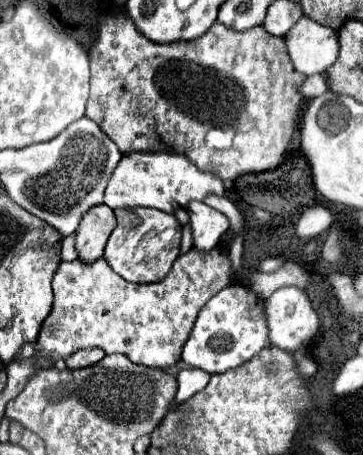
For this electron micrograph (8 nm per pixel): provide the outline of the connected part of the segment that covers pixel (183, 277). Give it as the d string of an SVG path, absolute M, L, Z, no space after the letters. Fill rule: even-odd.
M191 248L187 254L179 256L173 262L171 272L161 282L155 284L133 284L123 280L119 274L115 274L109 268L105 258L99 258L93 264L81 264L81 260L61 262L57 266L57 272L53 274L55 300L49 316L41 326L37 338L37 350L41 356L51 358L51 362L55 362L57 358L67 358L69 354L81 348L101 348L107 354L123 354L131 362L149 368L163 370L175 366L181 360L181 348L185 346L185 340L191 334L199 310L205 306L205 302L211 296L215 296L221 288L229 286L231 276L233 276L231 260L227 254L221 254L219 250L201 254Z

